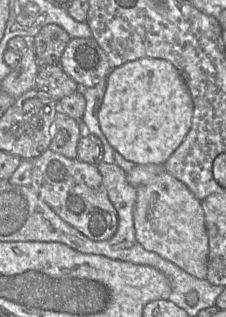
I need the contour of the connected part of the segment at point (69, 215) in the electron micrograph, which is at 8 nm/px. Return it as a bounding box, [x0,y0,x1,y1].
[31,148,118,241]

